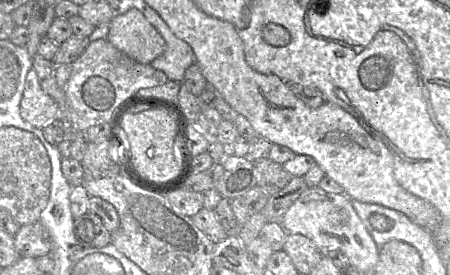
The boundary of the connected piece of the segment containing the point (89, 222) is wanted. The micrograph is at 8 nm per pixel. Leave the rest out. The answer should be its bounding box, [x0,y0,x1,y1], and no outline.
[73,212,112,247]

